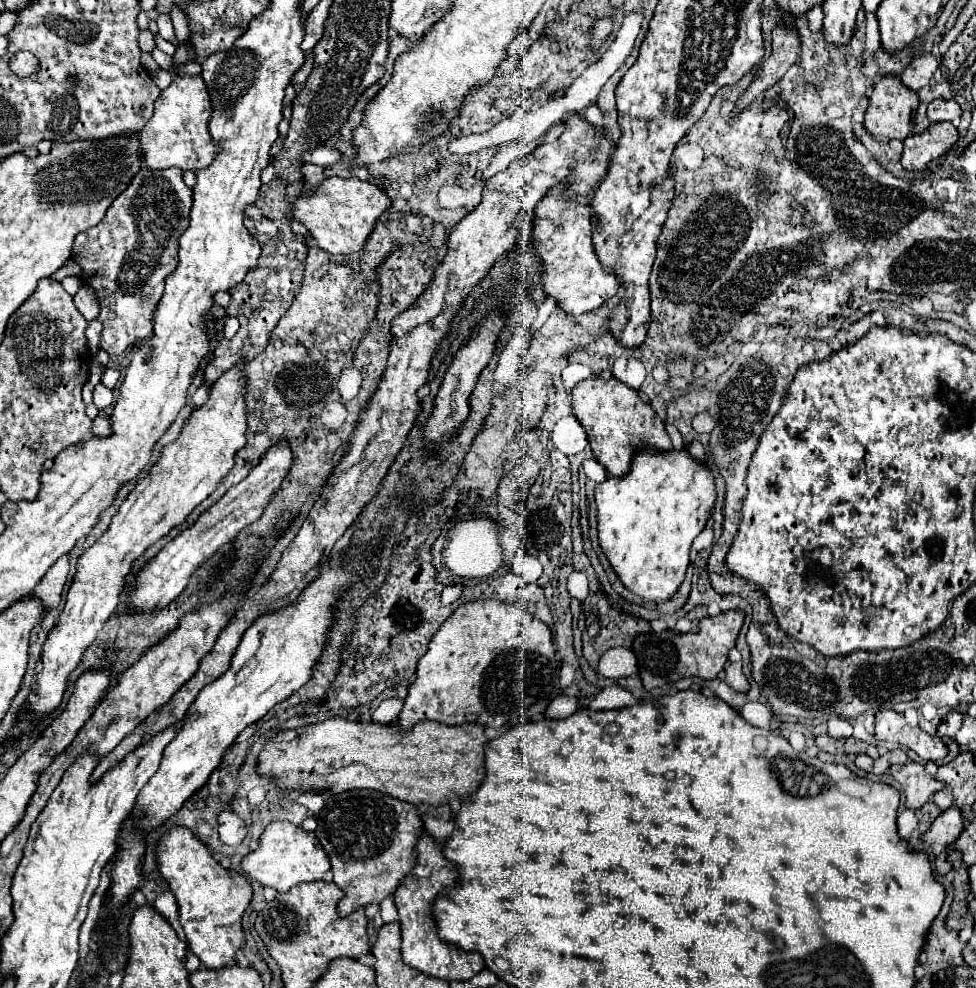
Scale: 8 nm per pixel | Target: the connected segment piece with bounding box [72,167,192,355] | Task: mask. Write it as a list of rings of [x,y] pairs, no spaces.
[[[142,167],[136,177],[130,181],[124,193],[108,207],[106,217],[102,223],[82,231],[76,235],[72,247],[72,259],[82,267],[82,281],[84,285],[92,287],[98,303],[100,303],[100,317],[102,335],[100,335],[100,349],[108,355],[122,355],[128,347],[138,341],[144,341],[152,335],[152,317],[158,301],[164,293],[166,277],[178,267],[178,239],[188,225],[188,213],[192,209],[192,189],[188,189],[182,181],[182,171],[172,167],[164,171],[150,171]]]

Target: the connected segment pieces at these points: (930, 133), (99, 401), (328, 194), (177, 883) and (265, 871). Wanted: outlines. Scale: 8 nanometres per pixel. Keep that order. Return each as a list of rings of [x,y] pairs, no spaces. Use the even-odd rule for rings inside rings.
[[[932,123],[920,135],[910,135],[904,139],[902,165],[908,171],[922,171],[932,159],[942,157],[956,141],[958,131],[952,123]]]
[[[98,383],[98,385],[94,387],[94,405],[96,405],[98,409],[106,409],[112,401],[114,401],[112,391],[106,389],[102,383]]]
[[[328,177],[322,181],[322,185],[312,193],[312,195],[300,195],[298,201],[294,201],[294,219],[302,221],[310,235],[316,239],[318,247],[332,253],[332,255],[350,255],[356,253],[360,249],[364,249],[374,223],[378,221],[378,217],[392,205],[392,201],[388,199],[388,195],[376,187],[374,183],[368,181],[360,181],[360,179],[342,179],[342,177]]]
[[[174,827],[162,837],[158,845],[158,867],[178,901],[180,923],[188,947],[208,969],[222,969],[232,965],[236,951],[240,951],[246,943],[242,915],[252,901],[250,881],[236,871],[224,869],[212,857],[208,847],[198,841],[186,827]]]
[[[276,821],[270,823],[262,833],[260,847],[252,851],[248,857],[244,857],[242,869],[264,887],[272,887],[278,893],[284,893],[298,883],[324,879],[324,875],[330,871],[330,859],[314,833],[308,833],[302,827],[288,821]]]

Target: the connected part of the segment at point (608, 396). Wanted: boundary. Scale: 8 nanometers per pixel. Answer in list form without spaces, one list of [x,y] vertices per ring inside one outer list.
[[[594,375],[586,381],[580,381],[572,389],[572,409],[574,417],[580,421],[588,435],[594,459],[598,459],[614,477],[624,477],[630,471],[634,453],[644,447],[650,447],[654,451],[672,449],[664,423],[658,419],[650,403],[644,403],[638,391],[632,391],[614,377],[604,379],[600,375]]]

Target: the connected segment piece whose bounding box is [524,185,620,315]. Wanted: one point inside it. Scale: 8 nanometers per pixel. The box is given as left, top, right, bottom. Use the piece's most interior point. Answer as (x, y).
(561, 235)

